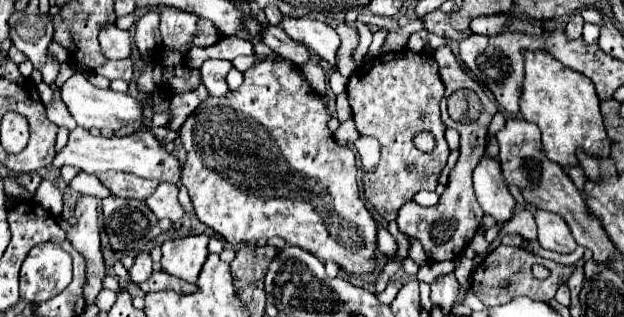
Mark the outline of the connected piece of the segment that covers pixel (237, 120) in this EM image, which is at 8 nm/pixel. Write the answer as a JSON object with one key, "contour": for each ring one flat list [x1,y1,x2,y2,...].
{"contour":[[257,62,245,72,239,90,223,98,205,98,179,130,187,150,181,182,189,190,197,218,231,244,281,236,287,244,299,246,321,260,333,260,347,272,373,272,377,224,359,196,355,154,335,142,327,120,327,108,317,102,317,94,305,82,299,66,291,62]]}

